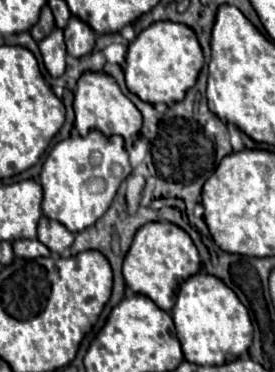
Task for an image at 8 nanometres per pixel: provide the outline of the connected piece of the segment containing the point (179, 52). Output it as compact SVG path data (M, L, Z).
M153 22L145 28L127 48L125 56L125 82L127 88L149 104L177 102L183 100L185 92L197 82L199 70L203 68L203 52L195 32L179 22Z

